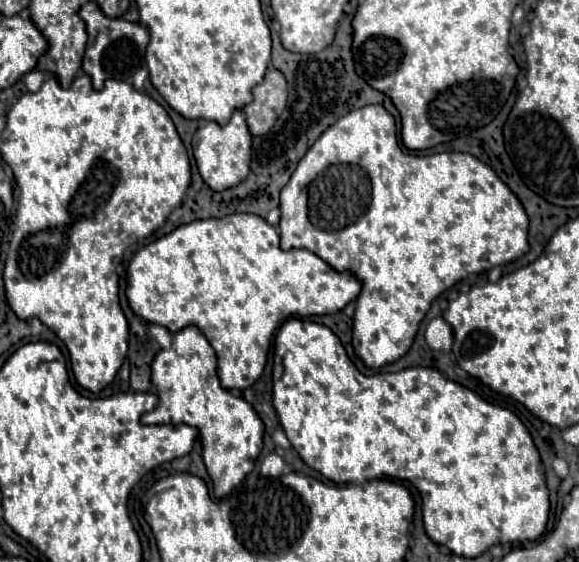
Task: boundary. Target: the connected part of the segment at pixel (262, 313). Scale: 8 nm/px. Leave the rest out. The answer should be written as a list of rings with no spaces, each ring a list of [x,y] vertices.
[[[229,214],[229,216],[223,216],[223,218],[207,218],[207,220],[195,220],[195,222],[183,224],[179,228],[175,228],[171,234],[167,234],[167,236],[155,240],[155,242],[147,244],[145,248],[141,248],[133,256],[133,260],[127,268],[127,300],[129,300],[129,306],[133,308],[133,312],[137,316],[145,318],[151,324],[161,324],[161,326],[169,328],[171,332],[179,332],[181,328],[191,326],[191,324],[199,326],[201,332],[207,336],[209,344],[217,352],[217,360],[219,360],[217,374],[219,374],[221,386],[229,388],[229,390],[231,388],[245,390],[263,374],[263,368],[267,364],[267,352],[269,352],[269,346],[271,346],[271,338],[273,338],[273,334],[275,334],[275,330],[279,328],[281,322],[285,322],[289,316],[295,316],[295,314],[297,316],[321,316],[321,314],[339,312],[351,300],[355,300],[359,296],[359,292],[361,292],[361,282],[351,272],[337,272],[327,262],[323,262],[319,256],[315,256],[313,252],[307,252],[307,250],[287,250],[287,252],[281,250],[277,230],[257,214]]]

